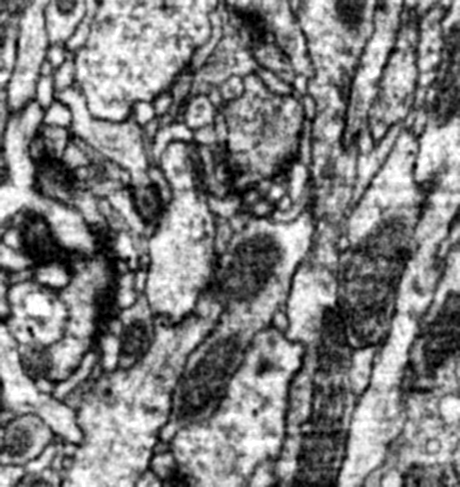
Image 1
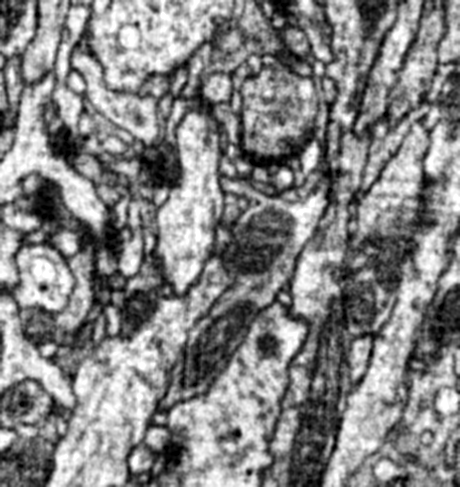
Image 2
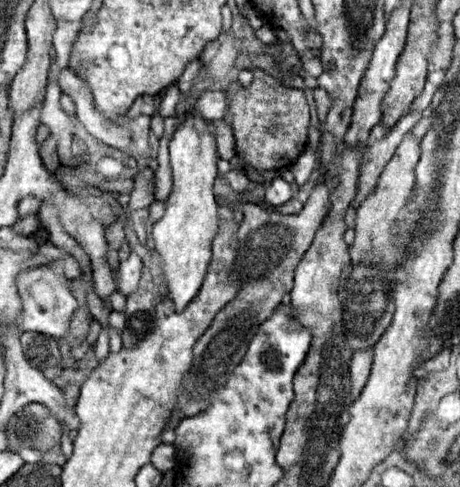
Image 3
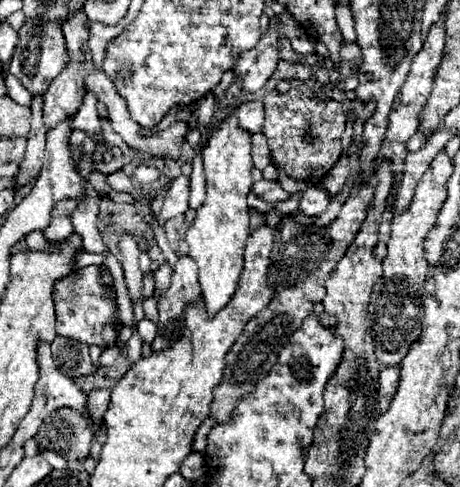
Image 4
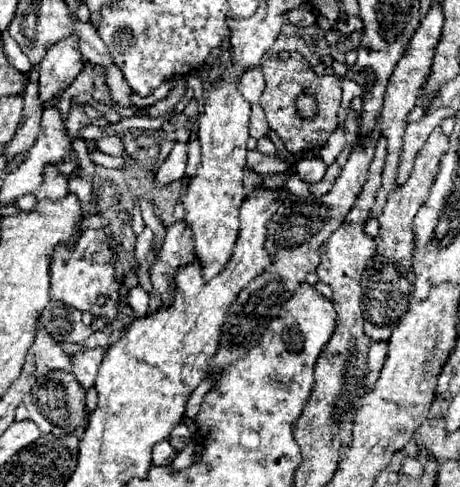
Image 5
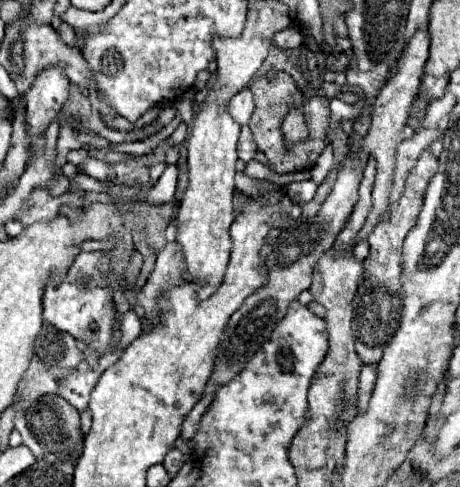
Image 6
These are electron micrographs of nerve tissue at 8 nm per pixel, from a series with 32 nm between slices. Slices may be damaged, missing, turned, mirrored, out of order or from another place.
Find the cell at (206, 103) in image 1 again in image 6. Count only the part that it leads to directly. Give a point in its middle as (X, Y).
(242, 107)

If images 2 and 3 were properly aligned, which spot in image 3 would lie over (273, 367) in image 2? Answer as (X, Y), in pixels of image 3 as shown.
(276, 380)

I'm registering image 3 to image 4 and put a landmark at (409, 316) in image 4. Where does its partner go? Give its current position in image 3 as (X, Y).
(378, 304)

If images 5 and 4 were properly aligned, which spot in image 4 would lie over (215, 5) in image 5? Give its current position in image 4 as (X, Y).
(215, 37)

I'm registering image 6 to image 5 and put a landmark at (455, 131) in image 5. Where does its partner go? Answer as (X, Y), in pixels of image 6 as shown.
(444, 149)

